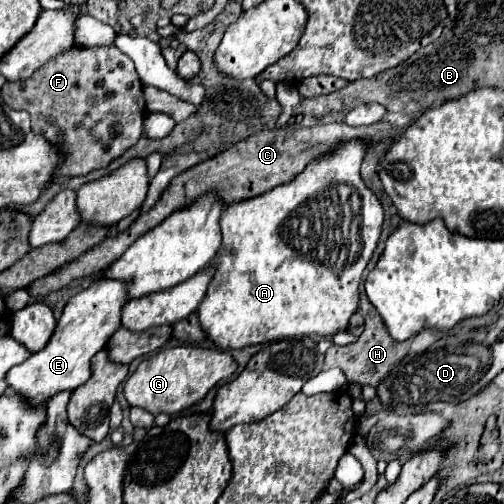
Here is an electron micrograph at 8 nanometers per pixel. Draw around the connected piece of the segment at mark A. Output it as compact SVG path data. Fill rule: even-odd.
M366 140L344 142L328 156L308 164L292 182L226 206L220 218L222 248L216 254L218 268L206 298L196 310L202 328L220 348L234 350L306 334L334 336L348 332L350 318L358 310L360 278L378 246L384 224L384 208L378 196L360 178L366 148Z

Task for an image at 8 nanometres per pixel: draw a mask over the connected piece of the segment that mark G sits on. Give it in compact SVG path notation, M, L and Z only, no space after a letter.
M176 346L176 348L162 348L154 356L140 362L136 372L124 382L124 396L130 406L144 408L158 414L176 414L184 408L190 408L204 400L204 396L220 382L230 380L238 370L234 358L216 348L202 348L202 346Z

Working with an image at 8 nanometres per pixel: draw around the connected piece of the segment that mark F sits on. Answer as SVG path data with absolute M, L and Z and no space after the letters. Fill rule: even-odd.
M74 46L62 52L62 56L56 56L54 60L46 62L28 80L6 82L2 86L2 98L10 108L26 110L32 118L34 132L42 132L42 136L58 148L60 164L54 170L56 178L58 176L84 176L92 170L108 168L112 160L122 156L142 136L142 122L146 114L142 82L134 68L134 62L118 48Z

